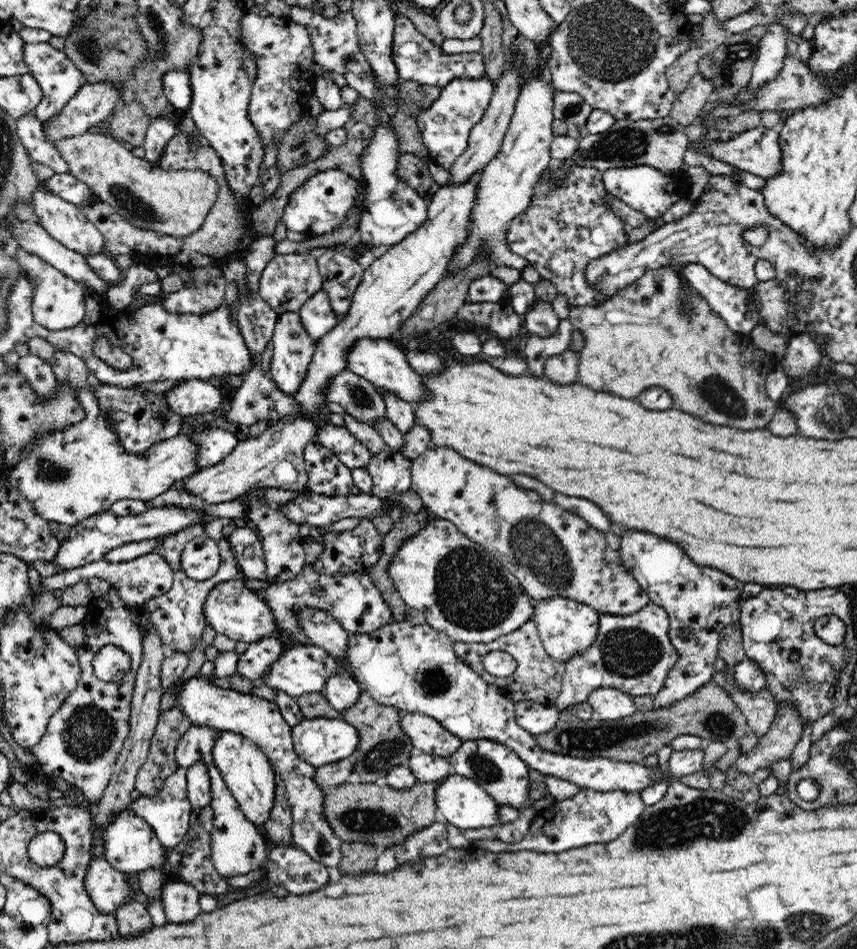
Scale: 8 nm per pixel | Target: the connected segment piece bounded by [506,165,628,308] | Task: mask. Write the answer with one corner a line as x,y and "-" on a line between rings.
573,165
566,174
564,186
555,188
552,181
551,170
546,168
534,186
530,206
509,222
508,248
527,260
542,279
554,283
558,293
566,296
572,307
602,306
610,297
604,297
588,284
585,268
590,261
628,245
626,224
607,206
610,194
597,168

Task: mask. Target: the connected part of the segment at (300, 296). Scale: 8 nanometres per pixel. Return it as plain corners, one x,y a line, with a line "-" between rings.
316,253
276,254
264,267
259,280
259,295
279,316
284,312
299,312
300,308
322,289
322,275

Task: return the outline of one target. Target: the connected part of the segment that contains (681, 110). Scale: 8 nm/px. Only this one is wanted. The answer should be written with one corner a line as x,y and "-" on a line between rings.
702,73
695,74
688,85
688,89
679,94
672,104
670,117
678,121
684,128
694,122
696,116
714,90
713,82
702,76

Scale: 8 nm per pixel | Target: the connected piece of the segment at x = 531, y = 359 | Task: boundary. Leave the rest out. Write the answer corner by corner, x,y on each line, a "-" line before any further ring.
560,319
558,332
554,336
541,338
532,334
526,342
524,349
525,360
528,364
528,374
532,376
542,376
544,373
544,364
552,356
557,356
566,352
572,343
572,334
575,328
570,319

